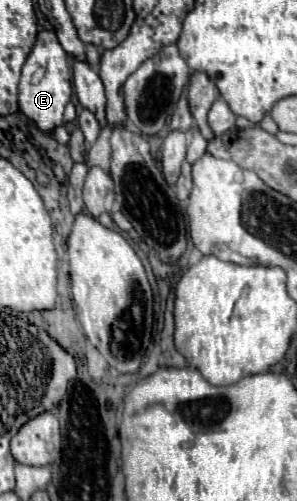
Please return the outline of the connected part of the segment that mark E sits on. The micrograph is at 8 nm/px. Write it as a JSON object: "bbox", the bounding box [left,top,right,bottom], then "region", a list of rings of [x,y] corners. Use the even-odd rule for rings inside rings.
{"bbox":[19,31,71,133],"region":[[[39,31],[33,51],[29,53],[21,81],[19,81],[19,109],[25,117],[29,117],[39,131],[53,133],[55,127],[63,125],[63,111],[67,101],[71,99],[71,63],[69,55],[57,41],[57,35],[53,31]],[[39,71],[43,71],[43,77],[39,79]]]}

